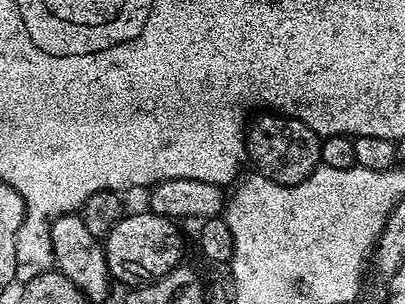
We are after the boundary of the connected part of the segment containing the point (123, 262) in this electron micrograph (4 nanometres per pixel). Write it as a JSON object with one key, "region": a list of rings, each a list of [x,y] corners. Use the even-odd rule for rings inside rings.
{"region":[[[144,213],[125,214],[114,225],[114,229],[103,240],[104,256],[108,258],[108,270],[113,276],[133,275],[136,281],[151,281],[170,273],[181,266],[184,255],[184,239],[180,236],[177,224],[166,216]]]}

